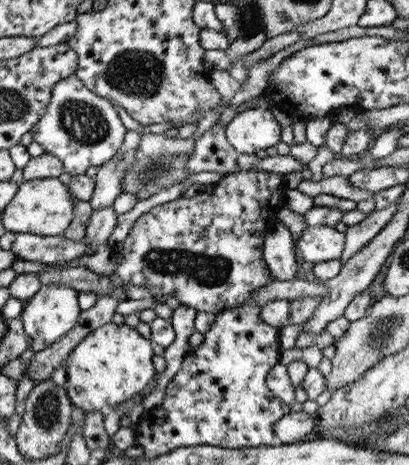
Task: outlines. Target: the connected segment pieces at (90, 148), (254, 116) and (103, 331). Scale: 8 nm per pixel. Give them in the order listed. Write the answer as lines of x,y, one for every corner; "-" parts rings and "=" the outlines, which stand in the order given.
74,75
53,86
45,112
29,131
32,141
55,156
70,176
93,172
109,161
119,151
126,133
112,104
89,91
=
261,106
238,112
224,126
227,142
241,154
254,154
275,146
280,141
280,131
271,113
=
125,323
105,324
86,334
64,360
65,392
72,407
76,406
85,413
98,410
103,414
110,406
131,398
154,376
152,356
150,341

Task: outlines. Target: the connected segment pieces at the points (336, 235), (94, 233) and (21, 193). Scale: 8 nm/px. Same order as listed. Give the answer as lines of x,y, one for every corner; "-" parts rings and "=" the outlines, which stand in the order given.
306,226
296,242
303,261
317,264
338,258
344,245
344,234
334,227
=
111,206
107,208
98,208
90,212
90,217
86,226
84,240
88,242
88,252
83,255
92,255
97,248
103,247
107,238
115,228
116,212
=
35,178
18,185
16,193
2,208
2,225
7,232
29,233
39,236
63,234
69,226
75,199
69,194
67,185
57,178

